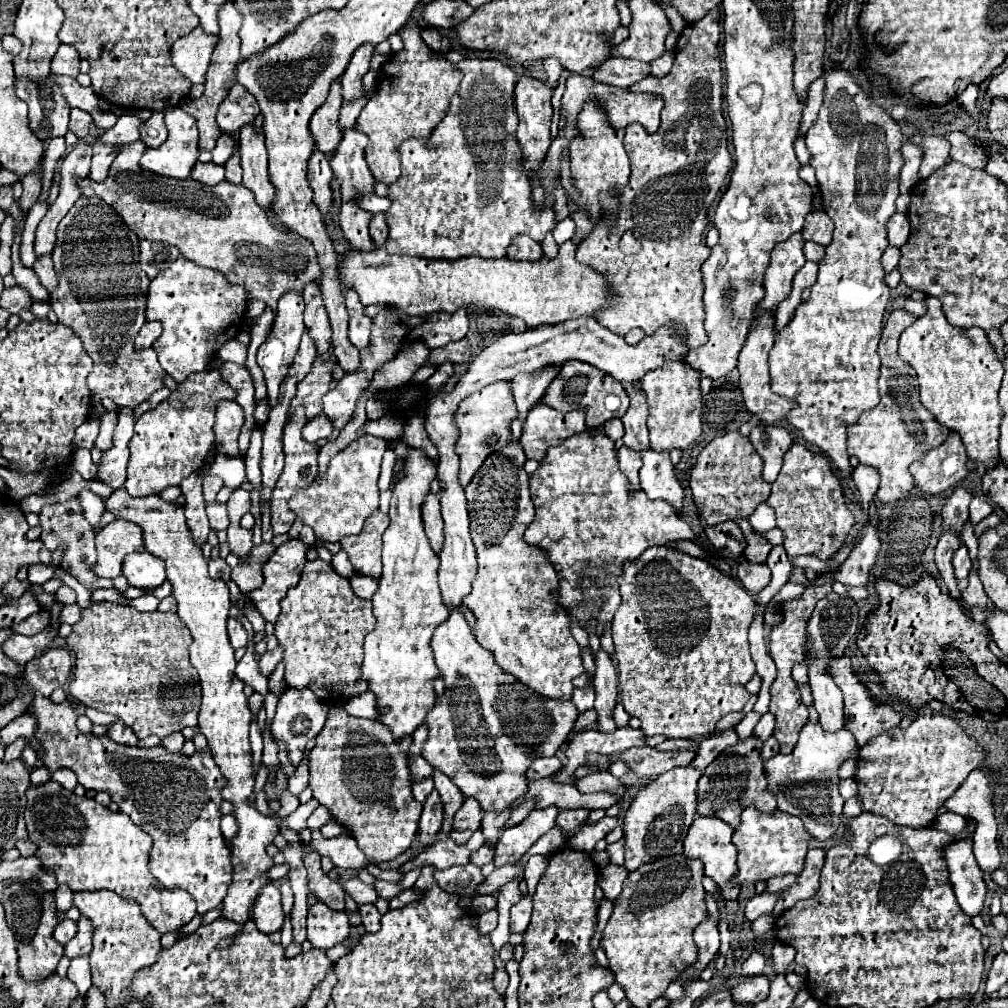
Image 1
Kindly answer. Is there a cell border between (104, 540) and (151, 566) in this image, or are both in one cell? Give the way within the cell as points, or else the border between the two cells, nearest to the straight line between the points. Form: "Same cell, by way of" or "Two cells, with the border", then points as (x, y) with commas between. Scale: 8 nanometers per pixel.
Two cells, with the border (123, 575), (124, 558), (127, 555), (130, 555), (131, 553), (136, 553), (137, 551), (144, 550)

